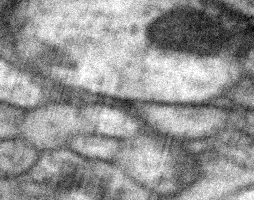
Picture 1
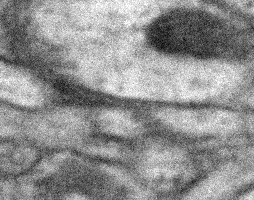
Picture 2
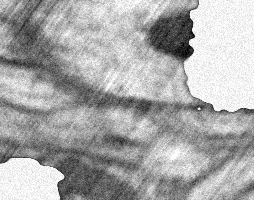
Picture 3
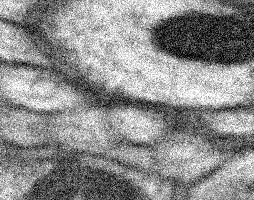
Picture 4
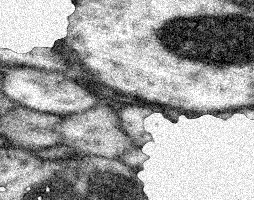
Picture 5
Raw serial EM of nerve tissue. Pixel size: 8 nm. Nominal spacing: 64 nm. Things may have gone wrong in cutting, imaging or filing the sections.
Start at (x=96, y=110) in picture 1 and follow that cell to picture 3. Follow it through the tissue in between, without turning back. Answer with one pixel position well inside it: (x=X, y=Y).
(x=125, y=123)

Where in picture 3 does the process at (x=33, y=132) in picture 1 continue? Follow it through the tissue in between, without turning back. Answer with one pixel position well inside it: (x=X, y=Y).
(x=79, y=128)

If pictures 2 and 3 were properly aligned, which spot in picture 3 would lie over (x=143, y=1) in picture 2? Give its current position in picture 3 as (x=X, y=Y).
(x=143, y=1)

